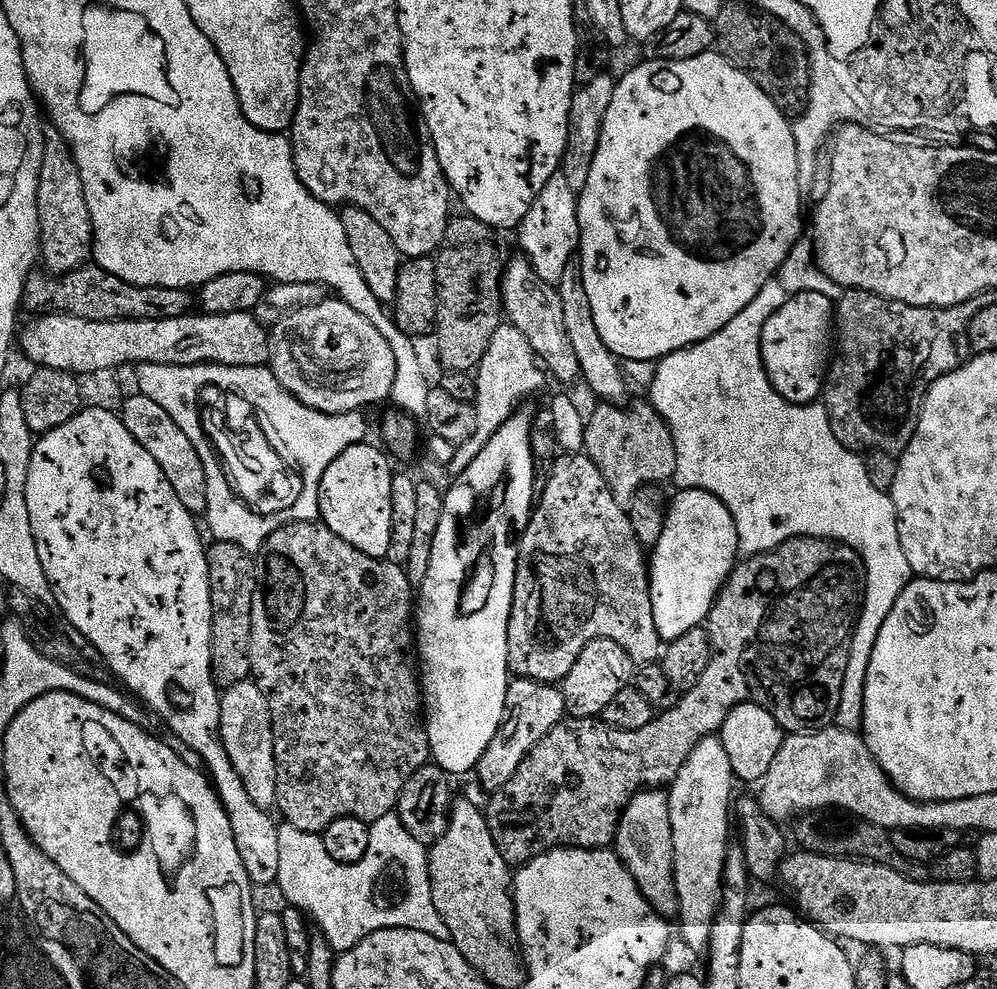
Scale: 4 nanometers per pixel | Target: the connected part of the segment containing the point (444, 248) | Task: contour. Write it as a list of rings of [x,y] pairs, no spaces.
[[[467,214],[453,215],[444,242],[435,253],[438,314],[436,352],[444,372],[472,372],[483,360],[494,332],[505,319],[500,284],[506,259],[496,245],[497,233]]]

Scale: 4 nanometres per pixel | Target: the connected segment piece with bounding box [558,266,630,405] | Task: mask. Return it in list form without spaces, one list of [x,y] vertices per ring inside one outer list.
[[[573,266],[566,270],[566,274],[562,276],[562,282],[558,286],[558,291],[562,298],[562,315],[564,315],[566,322],[566,334],[570,337],[570,342],[574,346],[574,355],[578,357],[578,366],[583,383],[588,383],[588,388],[597,396],[597,401],[605,404],[623,405],[627,401],[624,399],[628,396],[630,381],[624,375],[621,361],[609,350],[606,342],[602,342],[602,334],[598,334],[598,325],[594,322],[594,310],[590,306],[590,298],[586,298],[586,286],[579,267]]]

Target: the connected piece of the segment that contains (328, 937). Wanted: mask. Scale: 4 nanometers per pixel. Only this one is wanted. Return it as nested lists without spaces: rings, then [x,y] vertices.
[[[395,811],[382,818],[371,821],[372,840],[369,850],[360,862],[354,865],[342,865],[330,858],[326,852],[323,839],[317,833],[303,832],[287,822],[279,825],[278,834],[278,878],[276,884],[282,895],[288,899],[291,907],[299,908],[307,914],[318,929],[319,935],[331,946],[333,953],[348,952],[358,942],[378,930],[401,928],[418,930],[434,938],[449,939],[450,933],[446,922],[434,906],[434,894],[430,886],[430,866],[428,865],[429,849],[406,826],[402,826]]]

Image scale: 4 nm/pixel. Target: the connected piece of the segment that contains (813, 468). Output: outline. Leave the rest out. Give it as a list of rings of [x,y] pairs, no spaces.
[[[776,278],[768,280],[766,286],[762,286],[762,290],[758,290],[758,298],[754,298],[754,302],[750,302],[750,306],[746,306],[746,310],[742,310],[742,314],[730,318],[730,322],[726,322],[726,326],[722,326],[722,330],[718,330],[718,334],[714,334],[697,344],[691,344],[689,348],[678,350],[659,361],[656,365],[654,382],[650,385],[650,392],[652,392],[650,403],[656,409],[656,413],[664,419],[669,430],[672,431],[674,446],[678,454],[674,477],[674,484],[677,484],[675,487],[680,490],[689,488],[690,490],[702,490],[706,494],[714,494],[714,498],[718,498],[718,502],[722,502],[722,506],[726,506],[726,510],[730,510],[730,518],[734,518],[734,526],[738,530],[740,551],[745,557],[758,556],[762,552],[772,552],[778,546],[782,546],[782,542],[793,540],[799,536],[813,536],[814,538],[839,540],[841,544],[849,544],[862,558],[864,572],[868,576],[868,583],[864,590],[864,611],[860,613],[860,620],[856,623],[856,633],[852,639],[852,649],[850,650],[850,663],[846,665],[846,678],[842,678],[842,698],[838,701],[838,714],[834,721],[835,727],[845,728],[848,732],[859,733],[864,726],[866,670],[870,670],[870,654],[874,654],[874,642],[878,642],[878,634],[882,631],[886,617],[889,616],[890,610],[894,610],[894,602],[898,602],[902,590],[906,590],[906,586],[912,583],[914,573],[910,561],[906,558],[906,550],[902,550],[902,538],[898,534],[896,507],[891,495],[877,490],[870,482],[870,474],[866,474],[864,460],[857,453],[842,446],[842,442],[838,442],[823,403],[791,404],[786,402],[786,398],[782,398],[782,394],[778,394],[778,390],[774,390],[774,386],[766,374],[762,362],[762,350],[760,349],[762,330],[766,326],[766,322],[770,318],[774,318],[774,314],[778,314],[778,310],[782,310],[782,306],[790,295],[789,289],[784,289],[778,281],[779,279]]]

